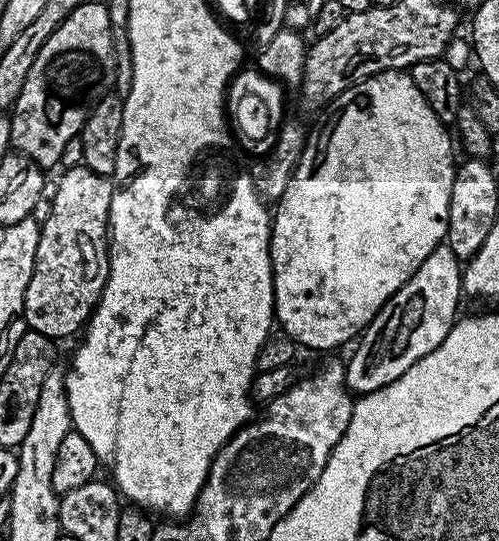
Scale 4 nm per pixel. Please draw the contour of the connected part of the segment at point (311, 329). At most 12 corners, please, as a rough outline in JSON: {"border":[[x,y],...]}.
{"border":[[351,83],[270,226],[274,315],[338,348],[445,241],[455,141]]}

